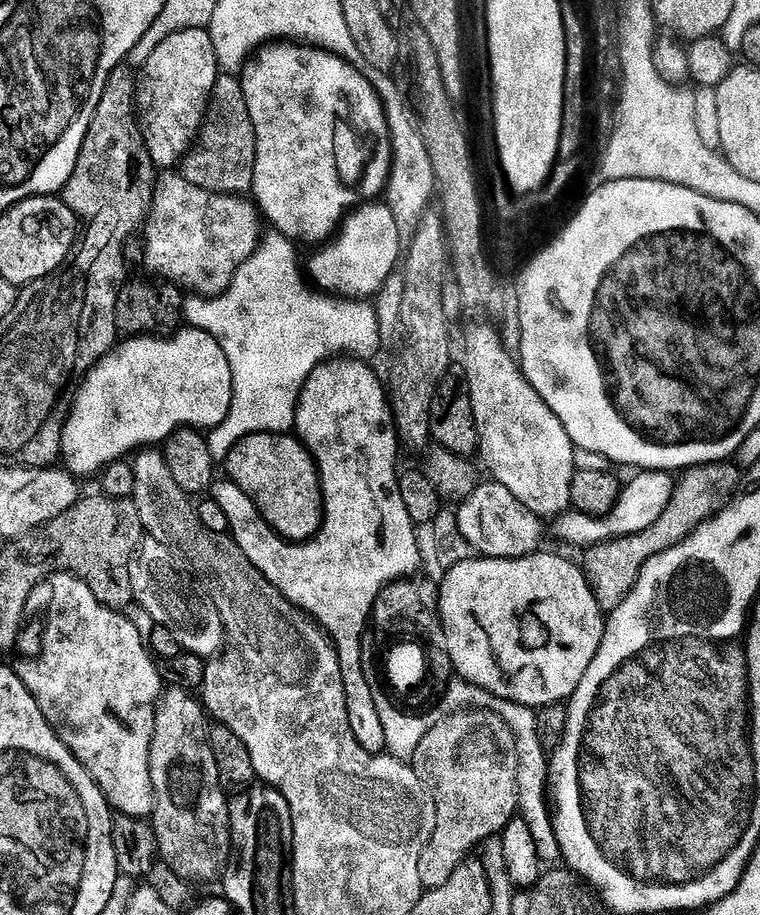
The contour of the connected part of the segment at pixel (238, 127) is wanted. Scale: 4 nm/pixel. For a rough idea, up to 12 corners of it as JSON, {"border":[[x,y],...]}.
{"border":[[221,75],[183,157],[193,181],[247,193],[256,132],[243,86]]}

